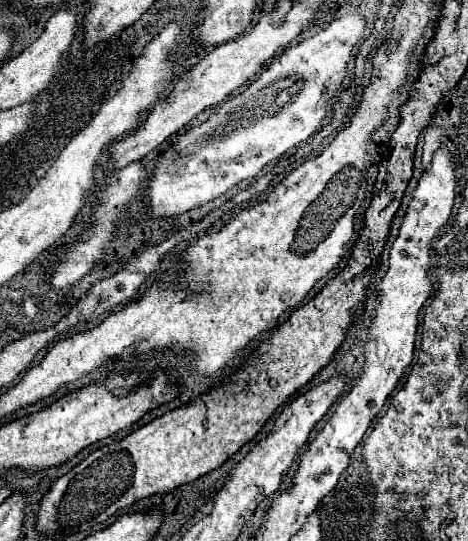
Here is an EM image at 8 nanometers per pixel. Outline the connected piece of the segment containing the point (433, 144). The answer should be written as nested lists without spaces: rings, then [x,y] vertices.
[[[428,126],[426,128],[426,134],[424,134],[424,154],[422,154],[422,164],[424,168],[430,166],[430,160],[432,160],[432,154],[434,150],[438,150],[442,146],[442,130],[440,128],[434,128],[434,126]]]

